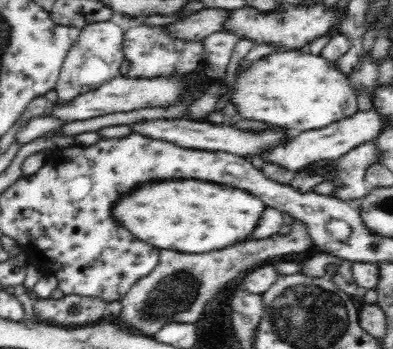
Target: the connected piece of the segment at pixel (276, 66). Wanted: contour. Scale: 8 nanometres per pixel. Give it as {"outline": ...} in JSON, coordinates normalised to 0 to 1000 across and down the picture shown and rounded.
{"outline":[[[781,143],[687,152],[651,172],[631,203],[611,203],[606,192],[601,215],[583,289],[603,304],[603,338],[692,352],[756,384],[830,364],[913,318],[885,215],[852,178]]]}

